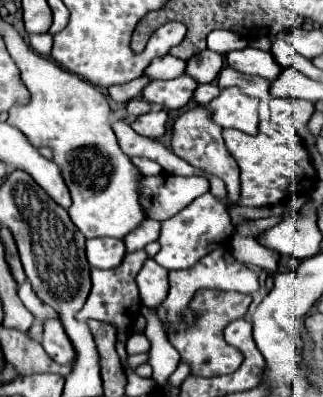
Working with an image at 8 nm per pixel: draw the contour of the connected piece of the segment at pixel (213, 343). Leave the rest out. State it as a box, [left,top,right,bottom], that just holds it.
[169,289,251,377]

